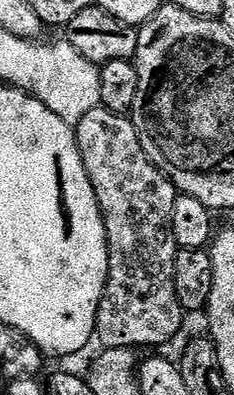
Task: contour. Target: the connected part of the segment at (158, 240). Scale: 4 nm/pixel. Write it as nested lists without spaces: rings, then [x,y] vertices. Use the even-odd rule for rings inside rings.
[[[100,105],[89,109],[74,128],[85,173],[101,209],[109,253],[109,273],[97,309],[94,338],[100,339],[104,348],[159,347],[182,329],[185,318],[183,306],[177,301],[177,289],[173,289],[173,261],[181,250],[173,237],[176,189],[166,175],[155,168],[153,161],[149,161],[145,149],[141,149],[141,137],[137,137],[137,129],[127,115],[118,115]]]

